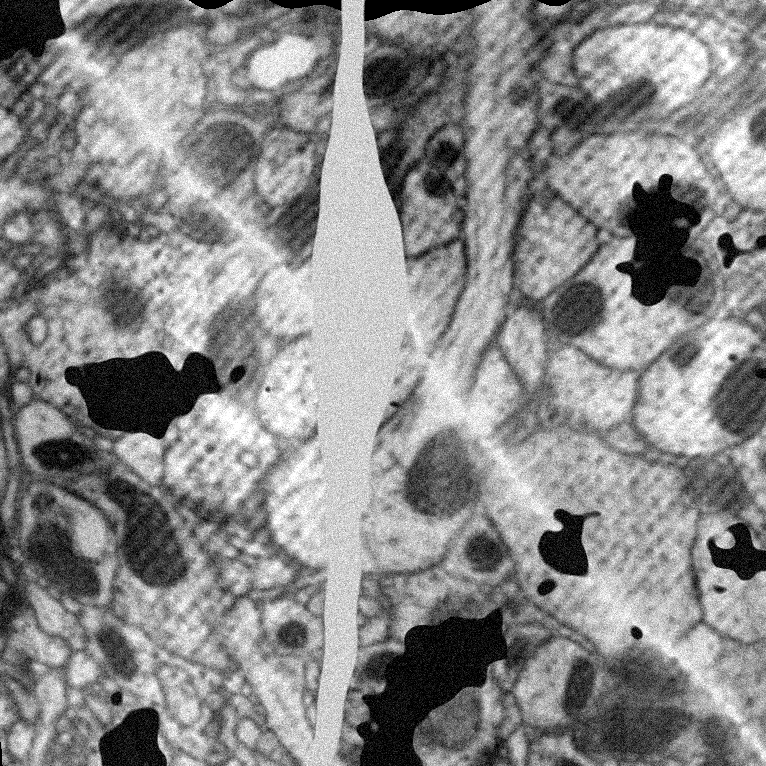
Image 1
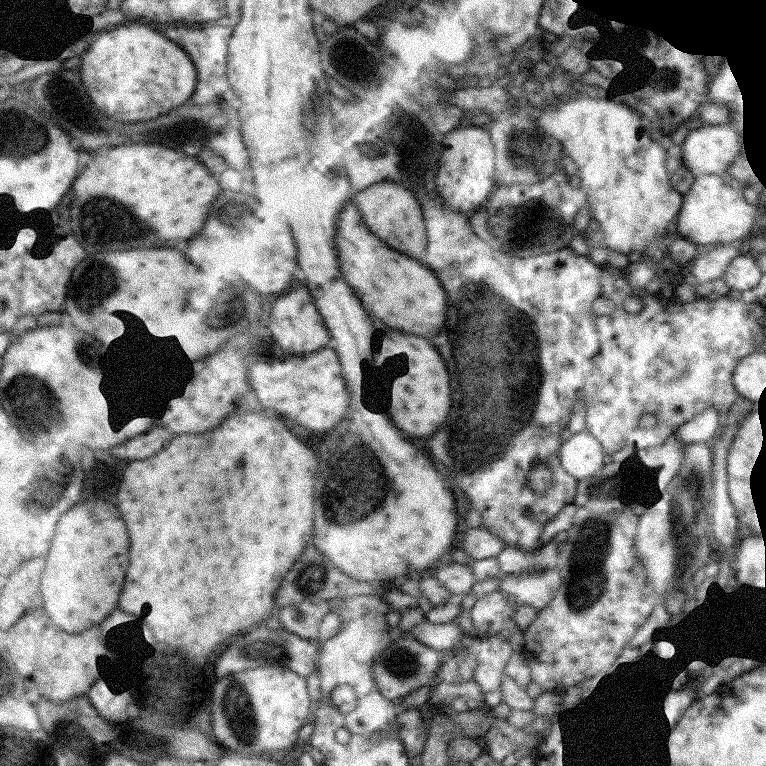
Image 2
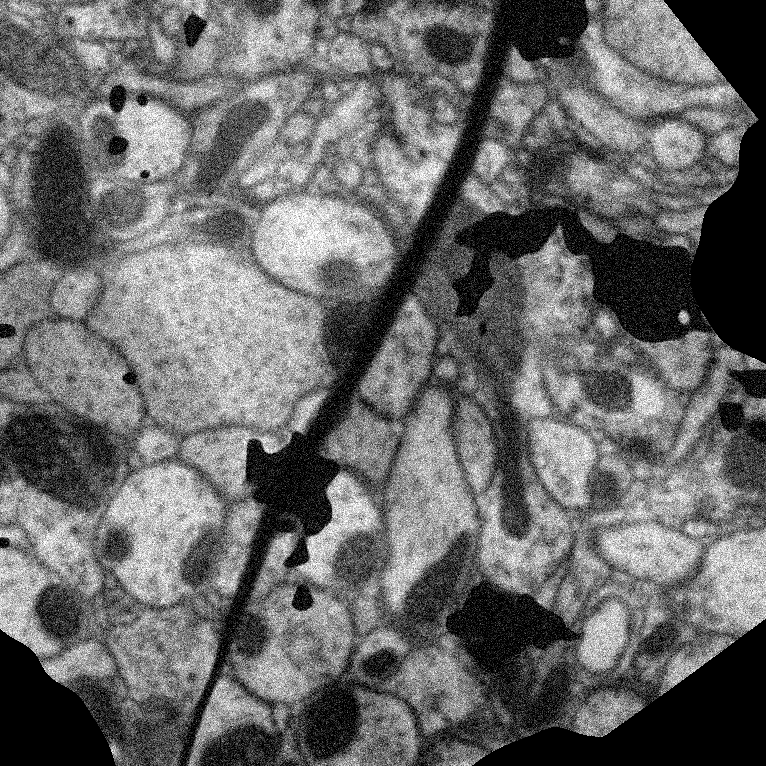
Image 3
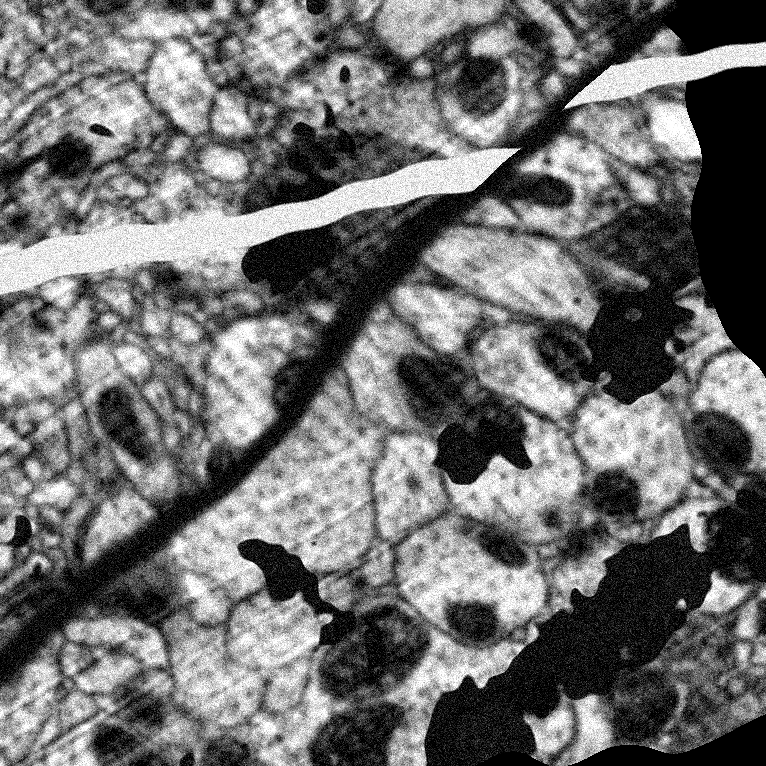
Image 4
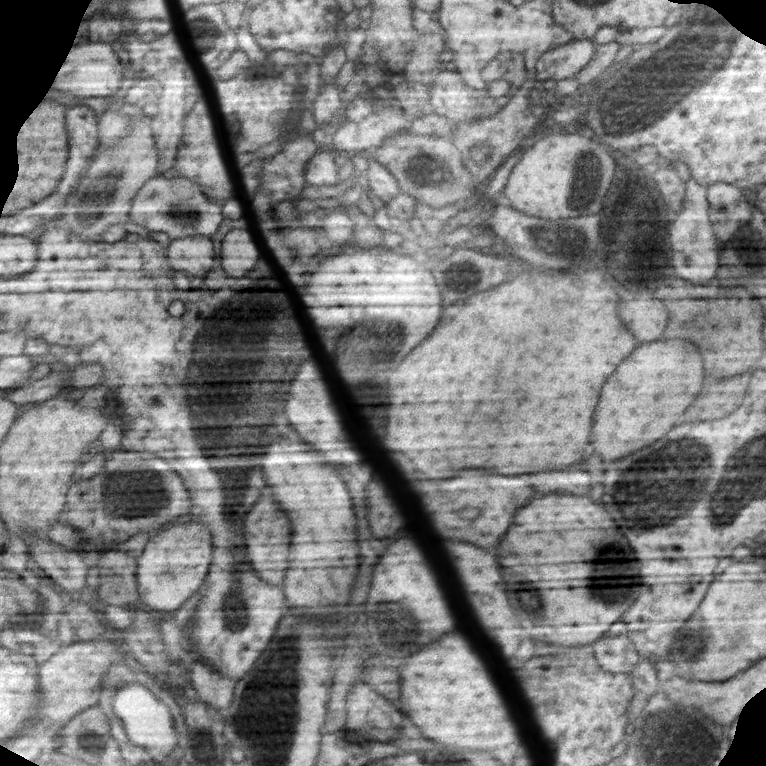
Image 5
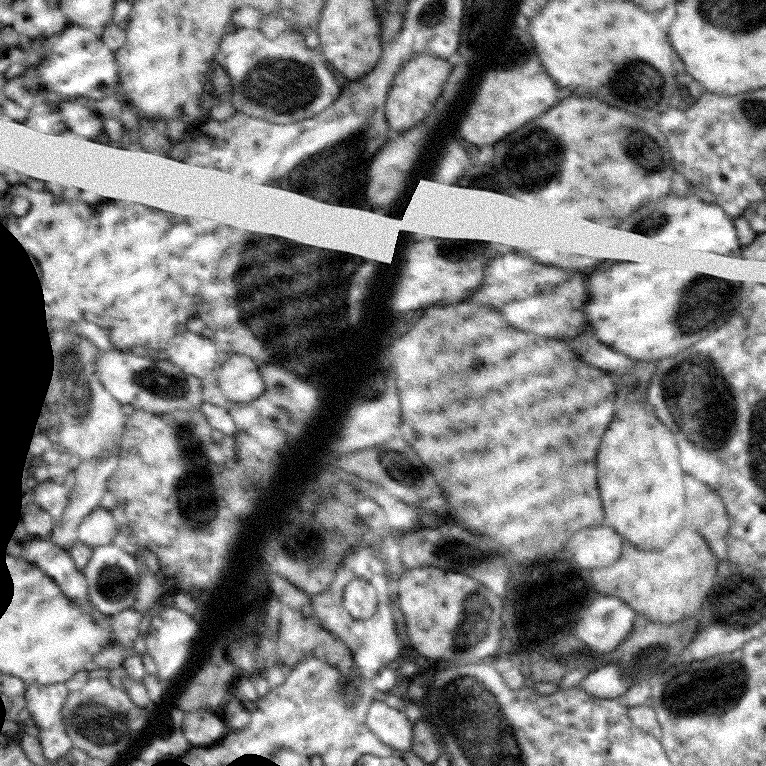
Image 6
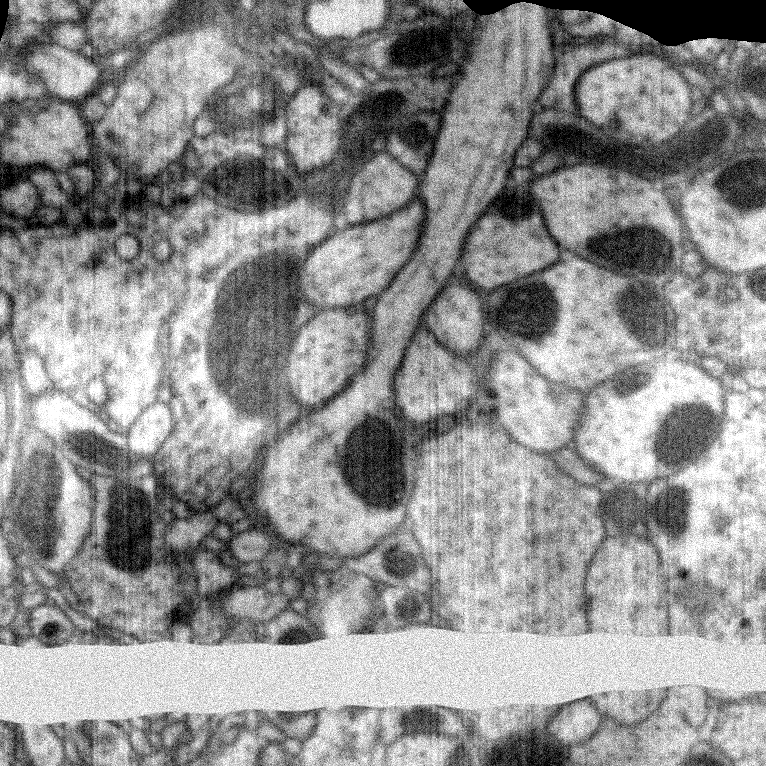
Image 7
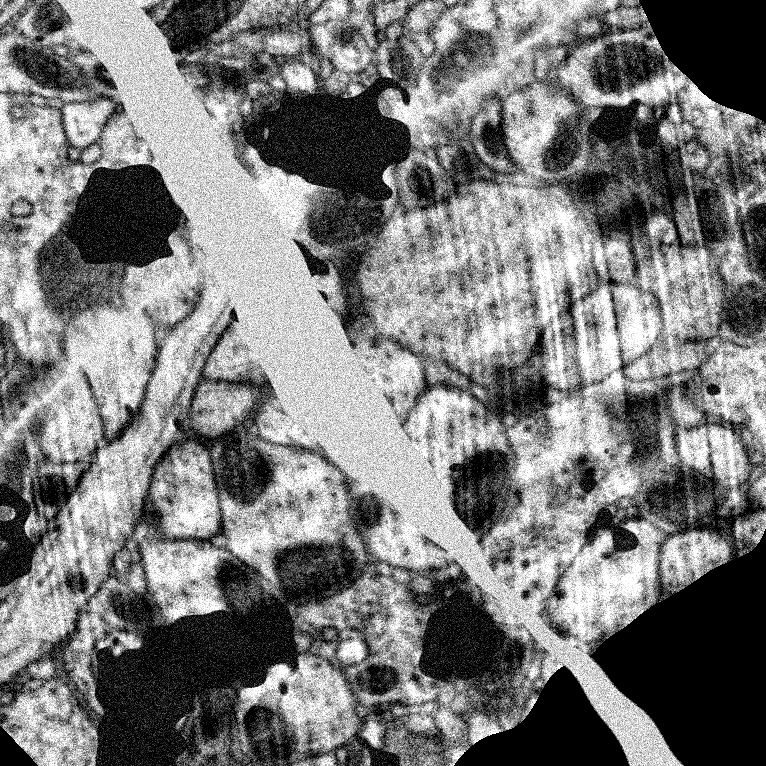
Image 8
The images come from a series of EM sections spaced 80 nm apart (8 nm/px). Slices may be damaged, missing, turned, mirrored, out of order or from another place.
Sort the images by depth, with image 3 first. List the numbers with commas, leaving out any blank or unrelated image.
3, 4, 5, 6, 2, 7, 8, 1

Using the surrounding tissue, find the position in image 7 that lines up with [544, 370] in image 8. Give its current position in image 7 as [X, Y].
[623, 545]

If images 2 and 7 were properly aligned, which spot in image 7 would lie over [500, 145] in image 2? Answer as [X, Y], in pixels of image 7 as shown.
[282, 101]

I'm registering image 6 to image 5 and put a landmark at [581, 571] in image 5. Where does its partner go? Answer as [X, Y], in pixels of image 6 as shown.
[681, 290]

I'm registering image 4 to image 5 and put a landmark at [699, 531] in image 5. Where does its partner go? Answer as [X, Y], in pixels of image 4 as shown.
[420, 691]

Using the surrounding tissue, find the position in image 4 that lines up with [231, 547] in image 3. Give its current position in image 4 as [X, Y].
[499, 521]

